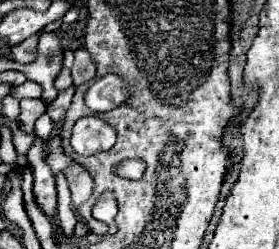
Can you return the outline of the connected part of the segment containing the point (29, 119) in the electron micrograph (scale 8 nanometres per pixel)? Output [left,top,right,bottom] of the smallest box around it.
[18,100,46,134]

